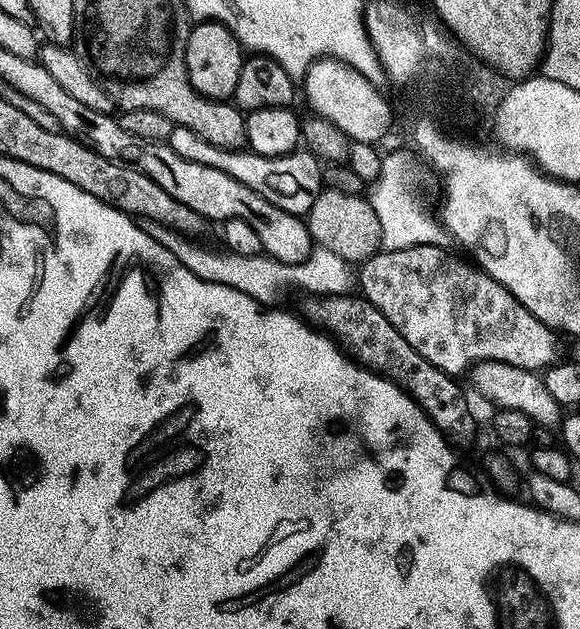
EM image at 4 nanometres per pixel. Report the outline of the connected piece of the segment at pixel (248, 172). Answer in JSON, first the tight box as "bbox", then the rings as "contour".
{"bbox":[169,125,325,216],"contour":[[[177,125],[173,128],[169,145],[173,152],[184,157],[185,160],[217,168],[218,171],[225,172],[234,180],[239,180],[241,184],[245,184],[253,192],[259,193],[265,200],[275,204],[277,208],[298,216],[307,215],[309,208],[313,208],[313,200],[317,200],[317,196],[325,189],[323,166],[319,159],[306,148],[294,150],[292,154],[285,156],[270,158],[254,154],[252,150],[246,148],[241,150],[217,148],[217,144],[209,144],[209,140],[201,140],[201,136],[197,136],[197,132]]]}

